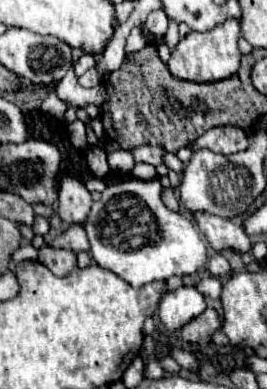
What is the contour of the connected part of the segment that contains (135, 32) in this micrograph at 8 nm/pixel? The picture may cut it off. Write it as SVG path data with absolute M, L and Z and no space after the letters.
M133 28L131 30L131 34L129 34L129 38L127 38L127 54L131 54L131 52L137 52L137 50L141 50L143 46L145 46L145 34L143 34L143 28Z

